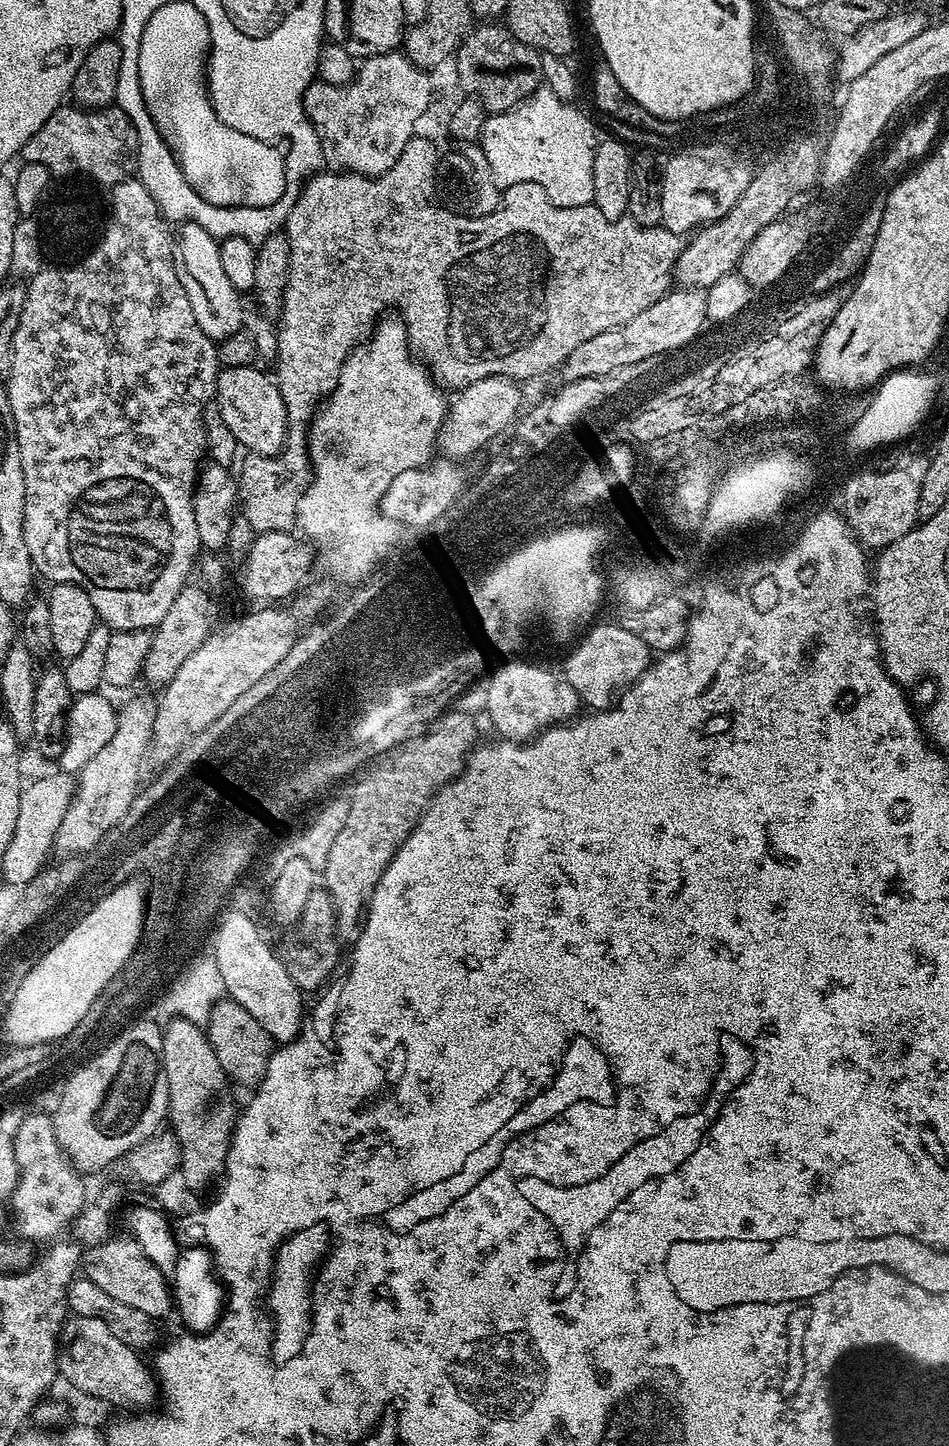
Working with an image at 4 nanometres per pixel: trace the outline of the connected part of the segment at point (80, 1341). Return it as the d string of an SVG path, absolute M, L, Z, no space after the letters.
M73 1315L65 1323L62 1329L62 1343L58 1348L58 1372L64 1376L80 1392L85 1392L88 1396L97 1396L100 1400L109 1400L112 1404L117 1404L124 1410L148 1410L153 1407L156 1396L158 1400L158 1381L153 1369L148 1368L140 1361L141 1353L137 1349L126 1345L121 1339L113 1335L105 1322L98 1318L80 1317Z

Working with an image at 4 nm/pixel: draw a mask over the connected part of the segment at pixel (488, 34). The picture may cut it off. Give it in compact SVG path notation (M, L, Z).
M480 22L465 35L454 53L456 76L464 92L479 99L488 114L504 112L521 104L541 87L540 57L535 48L518 42L503 23Z

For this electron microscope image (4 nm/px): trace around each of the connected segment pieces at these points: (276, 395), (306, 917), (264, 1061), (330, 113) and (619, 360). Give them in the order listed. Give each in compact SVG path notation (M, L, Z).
M257 366L225 367L216 383L214 403L222 410L222 419L230 426L237 445L258 456L277 456L288 437L288 411L282 402L280 387L267 371Z
M323 890L312 892L310 898L306 898L306 906L300 919L285 932L288 933L285 934L280 948L278 944L278 955L286 966L286 974L290 974L301 993L319 993L333 979L337 971L336 963L340 960L341 941L338 939L336 907L332 904L332 897Z
M221 998L212 1007L204 1029L225 1077L231 1081L233 1079L242 1087L248 1088L247 1090L259 1087L276 1049L276 1042L266 1030L263 1030L261 1023L236 1000Z
M397 50L395 52L387 52L386 54L367 57L367 59L357 67L353 79L346 82L345 85L330 85L313 82L304 95L304 113L308 116L308 121L312 123L320 139L320 155L323 163L334 172L357 172L363 176L380 176L386 170L390 170L390 166L394 166L394 162L398 162L398 158L406 150L406 142L410 142L412 137L417 135L418 128L416 128L416 123L423 118L424 111L432 104L432 80L428 76L431 75L429 75L425 69L419 68L414 62L410 62L410 58L404 55L403 51Z
M700 290L669 291L654 306L646 306L638 318L630 318L622 326L614 330L606 330L602 334L594 334L587 342L582 342L571 352L558 369L561 381L573 382L578 379L594 378L612 373L618 367L627 368L631 364L643 365L646 360L652 360L663 352L676 352L684 348L700 332L700 327L706 324L705 293Z

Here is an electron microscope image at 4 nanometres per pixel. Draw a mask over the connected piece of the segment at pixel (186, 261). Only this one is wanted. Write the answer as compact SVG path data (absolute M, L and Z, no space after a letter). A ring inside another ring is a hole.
M193 220L183 221L179 228L172 246L172 261L178 282L182 282L186 298L190 298L190 310L194 310L198 326L202 326L202 334L217 342L224 341L245 327L244 304L240 301L243 300L242 294L230 286L230 278L226 278L222 258L218 254L220 240L202 230L202 226Z

